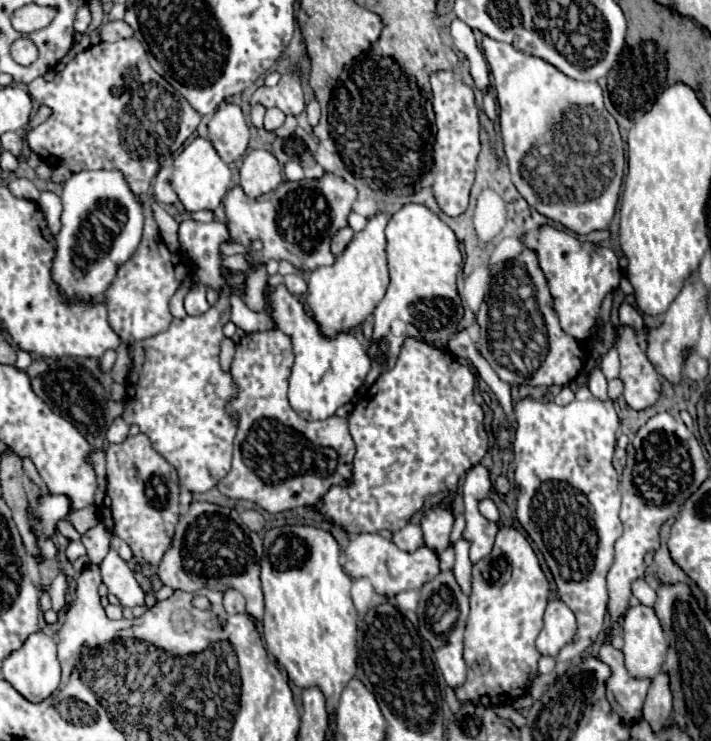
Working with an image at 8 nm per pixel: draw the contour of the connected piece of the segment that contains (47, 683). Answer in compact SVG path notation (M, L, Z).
M44 632L32 634L24 646L16 652L12 652L4 664L2 664L2 676L24 696L28 702L42 702L44 698L50 698L52 692L60 684L60 664L56 658L56 642Z

